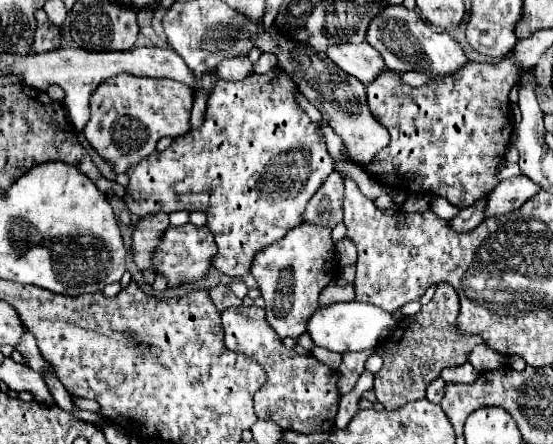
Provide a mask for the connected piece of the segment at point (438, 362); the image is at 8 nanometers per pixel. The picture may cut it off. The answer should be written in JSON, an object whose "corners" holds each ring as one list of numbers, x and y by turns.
{"corners":[[439,283,433,299,423,305,417,315,405,317,405,325,397,325,389,339,377,349,383,359,383,367,379,373,375,373,375,395,387,411,399,409,411,401,425,399,427,385,439,377,441,369,467,363,471,349,483,343,479,335,459,333,459,307,457,291,449,283]]}

